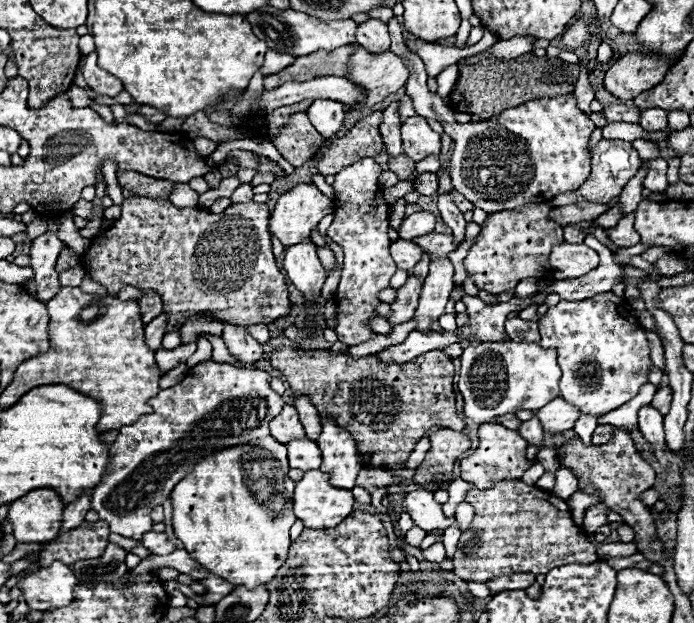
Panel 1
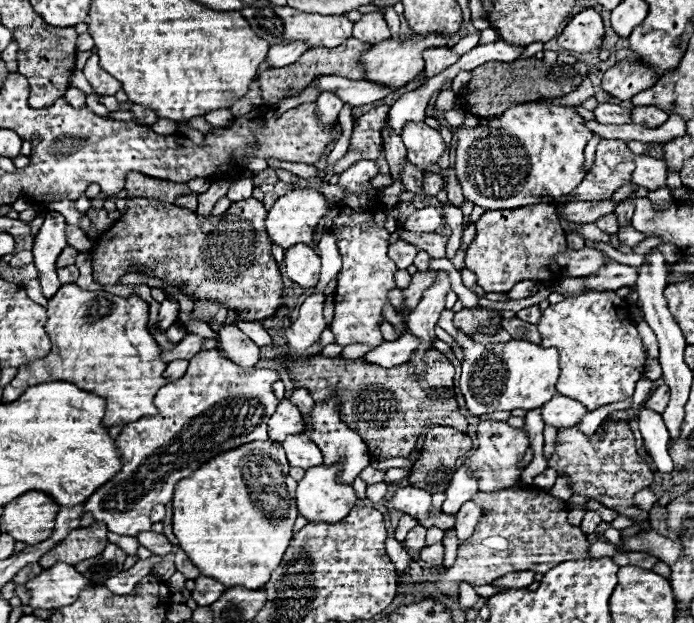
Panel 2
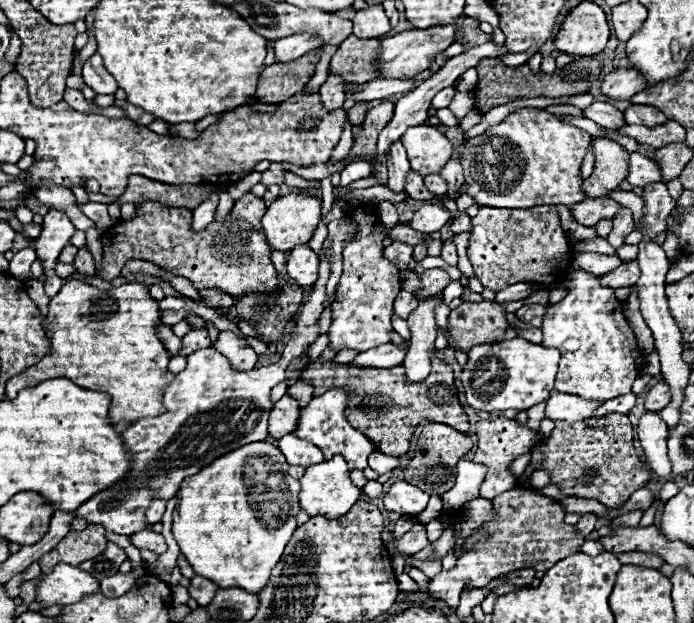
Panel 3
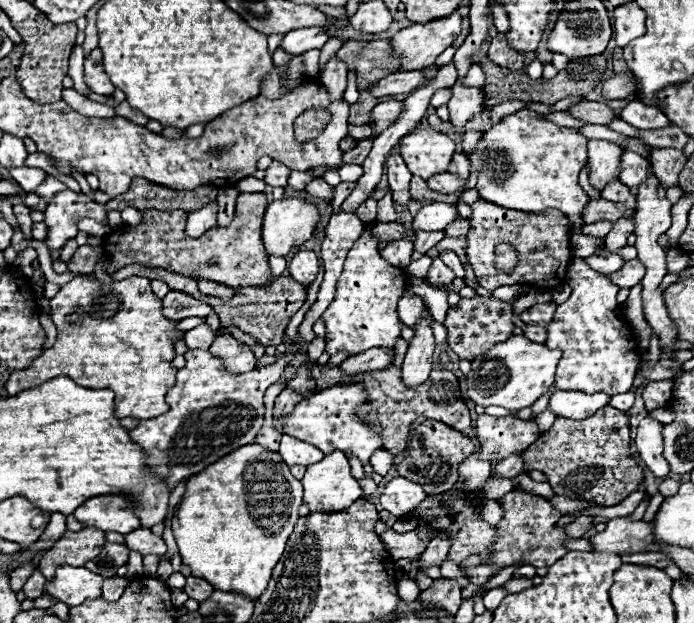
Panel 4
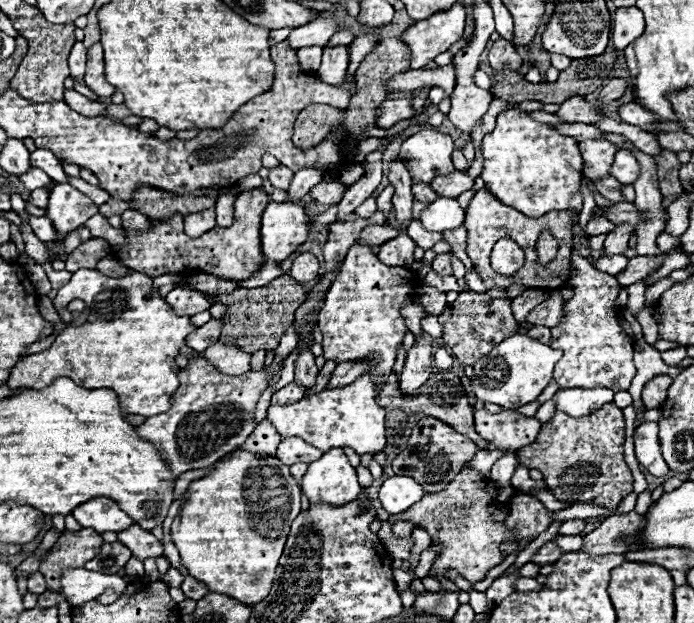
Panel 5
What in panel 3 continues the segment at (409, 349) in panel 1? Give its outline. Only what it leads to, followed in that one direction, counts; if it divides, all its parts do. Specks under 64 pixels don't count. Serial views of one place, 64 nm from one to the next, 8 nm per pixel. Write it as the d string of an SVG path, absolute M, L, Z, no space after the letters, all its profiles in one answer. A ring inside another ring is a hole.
M382 344L378 348L370 348L360 352L348 366L354 368L394 368L400 366L406 356L406 348L398 348L394 344Z

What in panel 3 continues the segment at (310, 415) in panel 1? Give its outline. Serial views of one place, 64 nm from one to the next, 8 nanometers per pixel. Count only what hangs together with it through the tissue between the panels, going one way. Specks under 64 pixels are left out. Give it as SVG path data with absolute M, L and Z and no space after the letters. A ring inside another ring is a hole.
M298 380L296 384L288 386L288 394L294 396L300 402L302 408L312 400L312 392L314 392L314 386L312 384L306 384L304 380Z

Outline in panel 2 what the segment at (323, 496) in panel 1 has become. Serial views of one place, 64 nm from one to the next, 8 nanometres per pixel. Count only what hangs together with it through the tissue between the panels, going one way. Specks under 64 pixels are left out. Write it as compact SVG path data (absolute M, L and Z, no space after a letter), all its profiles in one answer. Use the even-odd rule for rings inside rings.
M330 464L330 466L312 466L306 470L306 476L298 482L296 490L296 504L300 516L308 518L308 522L328 522L336 524L352 510L356 504L356 492L350 484L338 482L338 474L342 472L342 464Z

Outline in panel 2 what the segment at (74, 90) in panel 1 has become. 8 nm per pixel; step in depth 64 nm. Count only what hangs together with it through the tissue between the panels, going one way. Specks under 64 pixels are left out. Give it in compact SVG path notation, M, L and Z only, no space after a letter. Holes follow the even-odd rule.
M68 88L66 90L66 96L64 96L74 108L86 108L86 94L84 92L80 92L78 88Z

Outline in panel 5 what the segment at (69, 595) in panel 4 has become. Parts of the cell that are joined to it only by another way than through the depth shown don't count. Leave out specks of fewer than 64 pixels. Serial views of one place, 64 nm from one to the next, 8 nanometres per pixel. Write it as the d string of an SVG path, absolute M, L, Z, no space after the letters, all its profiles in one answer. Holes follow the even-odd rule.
M66 568L66 572L62 572L60 594L64 594L72 606L82 606L106 590L122 594L126 588L126 580L118 574L102 574L86 568Z

